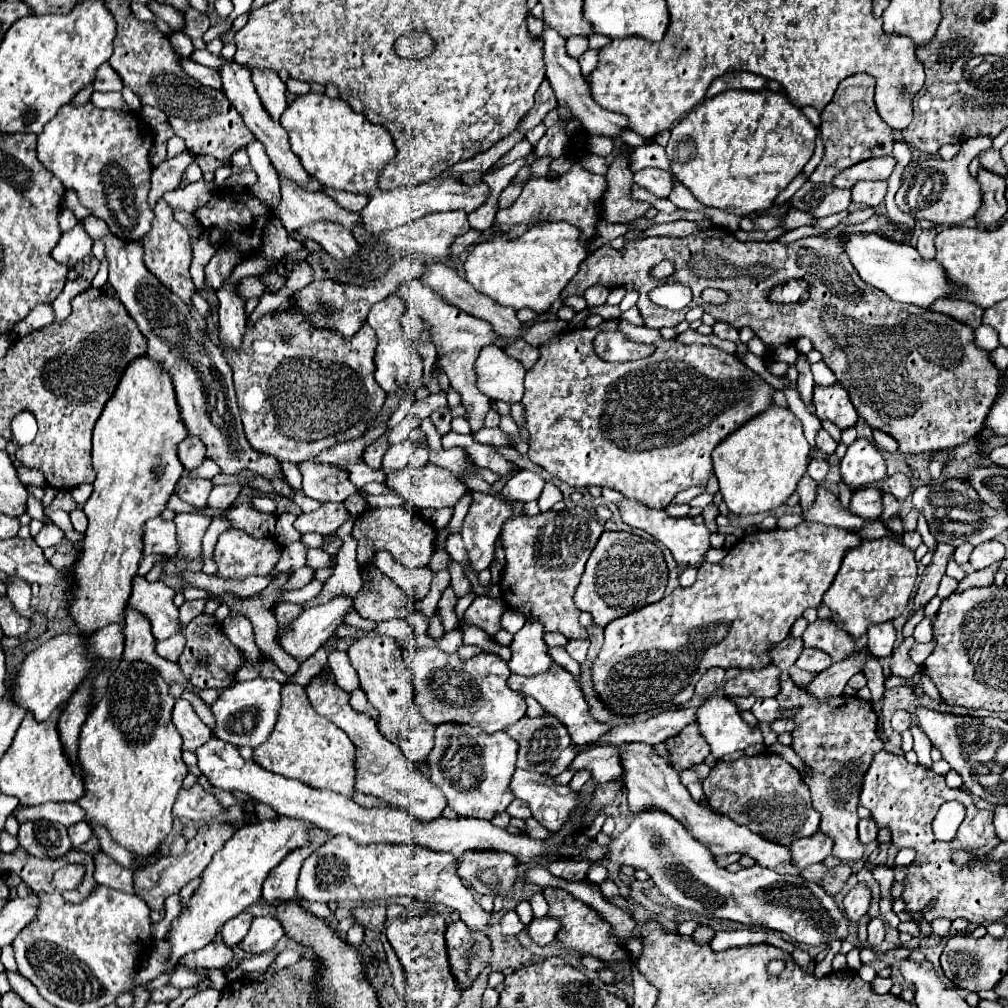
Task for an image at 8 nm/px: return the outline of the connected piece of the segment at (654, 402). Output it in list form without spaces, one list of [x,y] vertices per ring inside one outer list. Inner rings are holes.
[[[608,320],[604,324],[600,324],[598,328],[576,328],[570,330],[568,334],[564,334],[564,338],[556,340],[556,342],[548,342],[548,346],[540,348],[540,358],[538,362],[526,372],[524,378],[524,398],[522,404],[526,406],[526,428],[530,432],[530,450],[528,450],[528,458],[536,464],[540,464],[544,470],[548,470],[552,476],[568,482],[574,488],[588,488],[588,486],[600,486],[600,488],[612,488],[616,492],[620,492],[626,498],[632,498],[648,508],[666,508],[668,502],[682,490],[688,490],[692,486],[706,486],[708,478],[714,474],[712,470],[712,450],[732,432],[736,432],[742,424],[746,424],[748,420],[752,420],[756,414],[762,414],[764,410],[768,410],[772,406],[772,398],[774,398],[774,388],[760,378],[756,372],[752,372],[736,354],[724,352],[720,348],[714,346],[702,346],[702,344],[680,344],[680,342],[672,342],[672,340],[664,340],[660,336],[658,330],[646,328],[646,326],[632,326],[624,320]],[[600,332],[622,332],[626,334],[632,342],[638,344],[654,344],[656,350],[642,358],[642,360],[634,360],[634,362],[606,362],[600,356],[596,356],[594,352],[594,338]]]

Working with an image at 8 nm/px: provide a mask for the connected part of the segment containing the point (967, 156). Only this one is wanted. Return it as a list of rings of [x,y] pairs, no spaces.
[[[972,138],[962,144],[960,154],[952,160],[942,160],[940,156],[924,156],[916,154],[914,162],[908,166],[910,170],[904,174],[902,186],[896,192],[896,206],[914,216],[916,220],[932,220],[936,224],[962,224],[968,218],[974,218],[982,204],[980,184],[970,176],[968,164],[974,156],[978,156],[982,150],[988,150],[992,146],[990,138]]]

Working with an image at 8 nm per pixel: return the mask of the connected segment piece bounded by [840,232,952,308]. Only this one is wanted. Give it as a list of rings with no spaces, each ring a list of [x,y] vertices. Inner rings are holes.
[[[842,232],[840,242],[860,278],[886,292],[896,302],[928,308],[936,298],[942,298],[948,290],[952,290],[948,280],[944,280],[944,270],[940,270],[940,264],[934,260],[924,262],[914,246],[894,242],[878,232]]]

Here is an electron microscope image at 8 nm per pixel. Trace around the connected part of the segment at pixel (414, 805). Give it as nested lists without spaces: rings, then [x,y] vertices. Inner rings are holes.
[[[314,678],[306,686],[306,692],[308,692],[312,706],[318,710],[318,714],[332,720],[336,726],[340,726],[356,744],[356,768],[358,768],[356,790],[358,792],[372,794],[372,796],[388,802],[390,806],[404,808],[414,818],[424,820],[424,822],[442,816],[442,810],[446,808],[446,798],[440,792],[440,788],[436,788],[424,774],[420,774],[416,770],[416,766],[404,756],[404,752],[400,750],[398,744],[386,740],[380,734],[374,718],[370,718],[368,714],[360,714],[350,706],[350,702],[348,702],[350,696],[344,694],[344,690],[340,690],[336,684],[332,684],[328,680]]]

